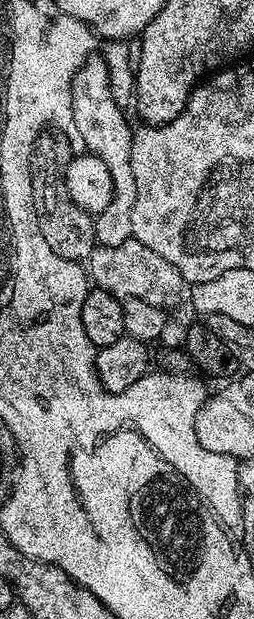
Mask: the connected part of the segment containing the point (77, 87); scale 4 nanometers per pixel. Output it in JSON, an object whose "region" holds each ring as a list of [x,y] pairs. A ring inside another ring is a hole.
{"region":[[[97,55],[90,56],[81,66],[81,70],[73,80],[71,91],[71,111],[77,128],[76,136],[81,137],[84,148],[94,153],[103,163],[107,163],[107,171],[111,171],[113,194],[111,203],[101,213],[93,217],[93,239],[97,245],[119,247],[119,243],[133,237],[131,215],[135,211],[135,171],[131,167],[131,143],[134,130],[129,129],[129,121],[125,118],[126,110],[117,104],[111,91],[109,67]]]}

